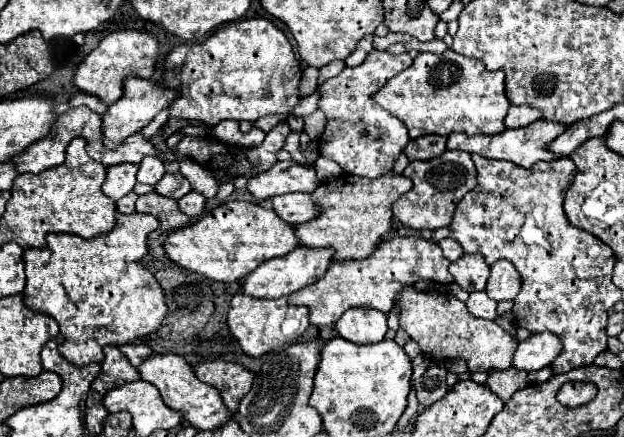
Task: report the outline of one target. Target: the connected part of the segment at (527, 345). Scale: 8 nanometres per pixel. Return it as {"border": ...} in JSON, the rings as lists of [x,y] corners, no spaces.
{"border":[[[543,331],[519,343],[513,367],[523,371],[537,371],[549,367],[559,353],[561,353],[561,339],[557,339],[557,335],[553,333]]]}

